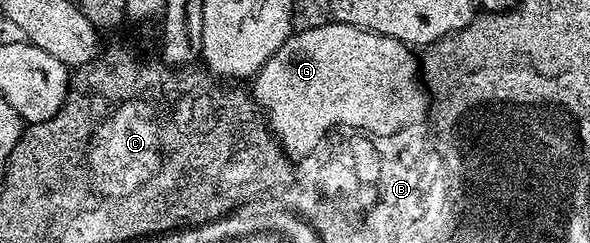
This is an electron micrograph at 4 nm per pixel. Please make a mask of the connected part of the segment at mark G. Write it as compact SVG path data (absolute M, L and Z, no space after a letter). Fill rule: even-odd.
M330 22L318 28L302 28L290 34L252 77L251 95L286 156L301 156L305 148L313 148L313 140L321 136L321 128L329 128L337 120L361 124L361 128L373 128L373 132L393 132L405 120L417 120L421 108L429 106L419 60L416 55L413 57L413 52L410 45L354 24Z

